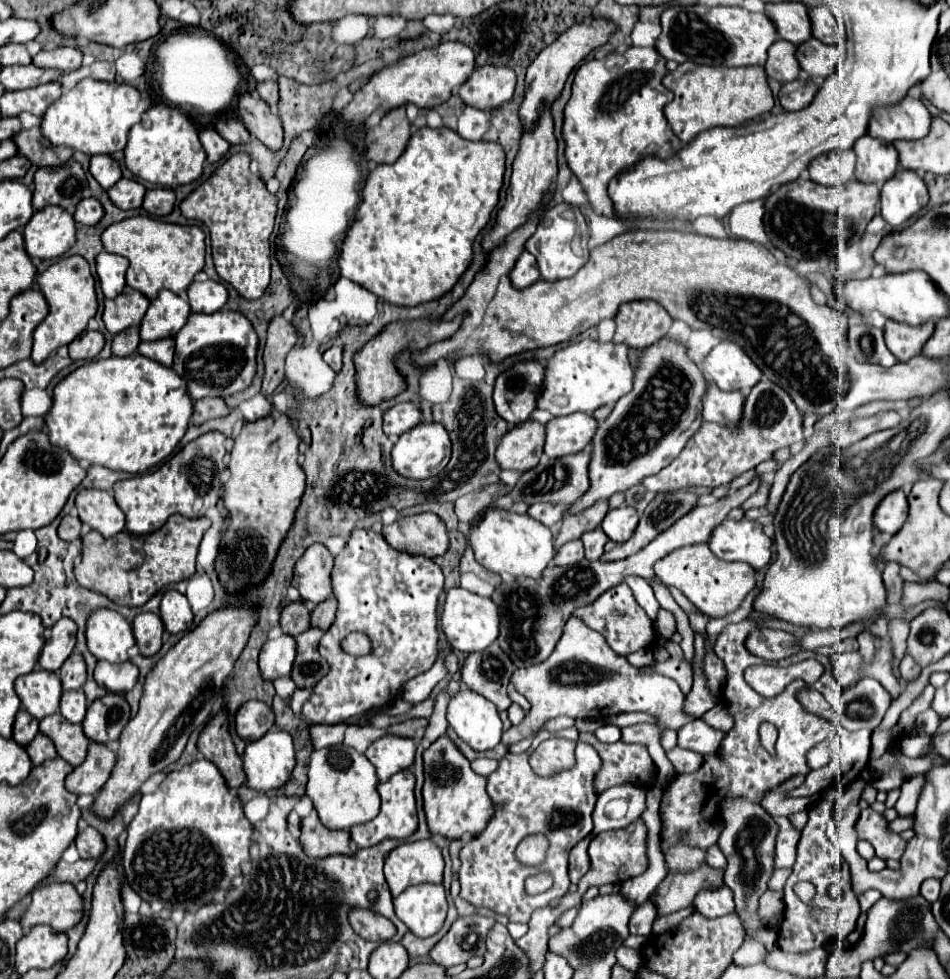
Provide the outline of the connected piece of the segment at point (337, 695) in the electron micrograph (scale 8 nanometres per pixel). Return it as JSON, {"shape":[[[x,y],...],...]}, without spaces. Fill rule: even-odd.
{"shape":[[[354,529],[342,553],[338,553],[334,559],[330,579],[334,597],[338,599],[338,611],[332,627],[320,639],[320,655],[328,659],[330,671],[314,685],[310,699],[302,705],[300,719],[308,725],[346,723],[350,717],[362,715],[370,709],[390,707],[402,685],[408,679],[428,671],[438,655],[438,597],[444,589],[444,573],[432,559],[396,551],[380,533],[372,529]],[[350,633],[364,633],[370,639],[372,651],[360,657],[346,653],[342,649],[342,639],[346,639]]]}

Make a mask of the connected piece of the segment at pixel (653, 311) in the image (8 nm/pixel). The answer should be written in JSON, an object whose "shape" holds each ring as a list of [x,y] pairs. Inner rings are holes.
{"shape":[[[632,301],[620,307],[614,321],[614,343],[624,343],[632,349],[642,349],[662,339],[672,327],[674,319],[656,301]]]}

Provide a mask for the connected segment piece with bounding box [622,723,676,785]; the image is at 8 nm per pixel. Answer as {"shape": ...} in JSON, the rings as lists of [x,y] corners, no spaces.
{"shape":[[[638,723],[638,725],[632,725],[632,727],[624,727],[622,729],[622,741],[624,743],[642,743],[642,745],[648,747],[652,759],[656,759],[656,765],[660,769],[658,779],[662,781],[662,785],[676,775],[672,771],[668,759],[666,759],[666,753],[662,749],[662,745],[660,745],[660,727],[658,725]]]}

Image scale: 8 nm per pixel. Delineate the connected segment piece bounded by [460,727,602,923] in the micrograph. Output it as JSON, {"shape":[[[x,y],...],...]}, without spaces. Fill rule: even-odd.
{"shape":[[[578,729],[558,731],[558,737],[572,737],[580,743],[576,767],[568,773],[558,773],[556,777],[538,777],[530,771],[528,757],[544,739],[552,737],[548,731],[540,731],[534,737],[534,743],[528,751],[514,755],[506,753],[498,765],[498,769],[488,777],[486,791],[494,801],[494,815],[486,829],[472,837],[460,849],[460,895],[476,907],[488,907],[500,915],[506,915],[510,921],[528,923],[530,915],[548,905],[554,897],[562,897],[568,887],[568,853],[570,849],[592,831],[592,811],[596,805],[594,779],[602,767],[602,759],[596,749],[578,739]],[[582,753],[582,755],[580,755]],[[524,809],[524,811],[522,811]],[[564,831],[564,833],[562,833]],[[530,833],[544,833],[550,839],[548,857],[538,867],[524,867],[516,861],[514,849],[516,845]],[[540,871],[548,871],[554,879],[552,889],[538,895],[528,895],[524,891],[524,879],[528,875],[538,875]]]}

